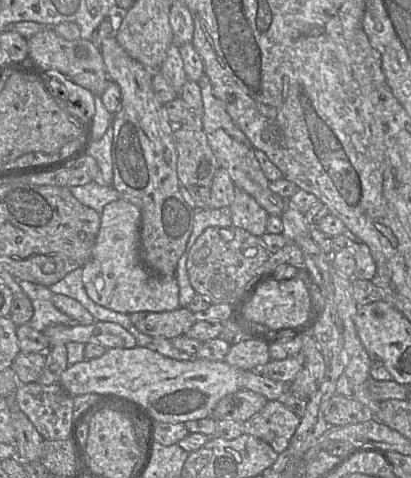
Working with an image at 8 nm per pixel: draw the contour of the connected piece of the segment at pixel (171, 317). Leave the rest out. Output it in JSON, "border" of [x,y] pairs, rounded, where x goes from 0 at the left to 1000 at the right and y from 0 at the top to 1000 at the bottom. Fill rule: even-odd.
{"border":[[[455,642],[421,651],[341,651],[314,657],[321,678],[345,697],[375,705],[418,709],[448,701],[477,674],[474,659]]]}

